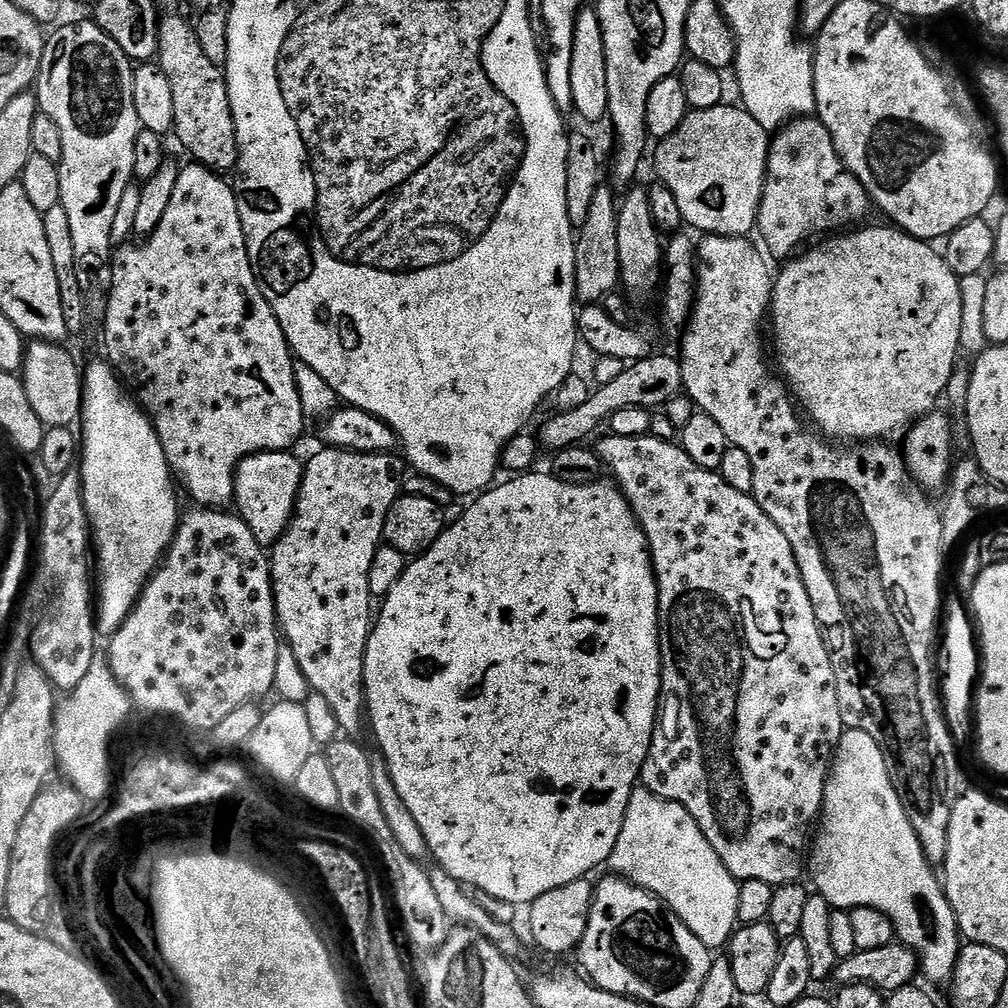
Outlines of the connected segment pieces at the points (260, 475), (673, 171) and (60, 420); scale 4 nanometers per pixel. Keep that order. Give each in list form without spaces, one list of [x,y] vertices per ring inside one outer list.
[[[295,451],[259,452],[236,467],[235,511],[250,526],[254,538],[265,546],[275,545],[283,536],[293,516],[296,515],[296,500],[304,477],[305,461],[295,456]]]
[[[725,102],[714,106],[710,110],[692,110],[682,122],[682,126],[678,126],[678,130],[674,130],[674,134],[670,134],[664,140],[659,141],[655,145],[656,148],[656,172],[659,183],[664,184],[674,194],[674,198],[678,201],[678,210],[680,211],[681,221],[685,225],[689,224],[692,228],[697,228],[700,234],[710,236],[742,236],[747,237],[748,231],[756,228],[756,219],[760,213],[762,206],[762,194],[764,193],[764,183],[766,182],[766,174],[768,173],[768,145],[770,143],[770,133],[762,126],[758,126],[758,122],[754,122],[754,118],[745,110],[743,106],[736,108],[731,102]]]
[[[38,340],[29,343],[24,357],[24,367],[22,369],[22,379],[24,389],[34,406],[34,414],[48,428],[67,428],[75,425],[79,421],[81,411],[84,407],[84,381],[82,379],[81,365],[76,365],[76,360],[70,353],[56,342]]]

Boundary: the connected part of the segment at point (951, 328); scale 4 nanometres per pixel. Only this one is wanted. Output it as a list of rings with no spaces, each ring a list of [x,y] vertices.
[[[895,226],[887,227],[861,227],[859,230],[837,235],[833,239],[837,240],[832,245],[820,244],[817,248],[810,249],[805,256],[797,255],[795,258],[789,259],[781,267],[785,268],[778,272],[772,286],[770,328],[772,324],[772,332],[776,335],[776,352],[780,355],[781,369],[779,368],[779,371],[786,381],[795,403],[803,409],[807,419],[825,437],[836,442],[884,442],[889,439],[887,436],[898,435],[897,437],[899,437],[901,434],[907,433],[916,421],[927,416],[929,412],[937,411],[939,404],[936,403],[941,403],[946,386],[950,382],[950,374],[961,355],[962,290],[960,289],[960,277],[956,276],[954,270],[947,264],[945,257],[939,251],[936,253],[932,249],[935,247],[929,241],[914,238],[910,233]]]

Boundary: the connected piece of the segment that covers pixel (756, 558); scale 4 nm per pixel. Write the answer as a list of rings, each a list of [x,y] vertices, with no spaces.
[[[605,434],[600,440],[600,445],[595,445],[594,450],[600,456],[601,465],[607,471],[608,468],[612,471],[613,477],[611,476],[611,479],[615,481],[620,491],[624,493],[625,498],[628,500],[628,505],[632,508],[632,513],[638,518],[638,522],[648,539],[648,550],[652,554],[652,568],[656,572],[656,581],[660,586],[660,615],[667,636],[667,638],[660,641],[660,661],[662,662],[660,710],[656,718],[656,729],[650,742],[648,757],[640,771],[639,783],[643,787],[649,788],[654,794],[681,804],[692,815],[694,822],[698,822],[702,834],[706,834],[706,842],[710,842],[710,846],[714,846],[718,858],[722,858],[726,870],[730,870],[730,874],[738,882],[741,880],[753,880],[754,882],[766,882],[773,886],[777,884],[795,884],[801,879],[800,875],[803,872],[805,875],[806,872],[806,857],[810,852],[810,832],[808,836],[807,828],[811,824],[815,825],[820,819],[820,809],[824,806],[824,783],[828,780],[830,761],[846,729],[842,722],[842,710],[838,706],[838,690],[836,689],[836,675],[834,674],[832,659],[828,653],[828,648],[824,645],[824,634],[816,617],[816,608],[810,602],[810,594],[802,582],[802,574],[800,573],[798,562],[794,558],[794,550],[790,546],[786,534],[782,534],[782,530],[778,530],[778,526],[774,526],[774,522],[770,519],[770,514],[766,514],[766,510],[762,510],[762,506],[758,506],[758,502],[751,494],[742,490],[734,490],[734,486],[730,486],[720,477],[719,471],[711,472],[702,466],[698,466],[698,462],[694,462],[694,458],[690,458],[690,454],[686,454],[679,443],[671,440],[663,440],[651,434],[646,436],[613,436]]]

